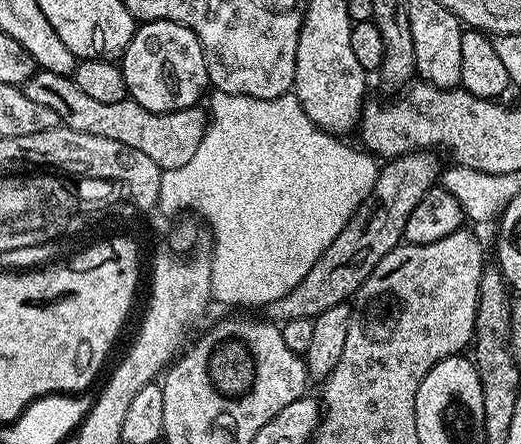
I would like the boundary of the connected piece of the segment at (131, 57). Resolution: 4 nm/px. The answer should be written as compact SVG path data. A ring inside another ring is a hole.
M166 18L142 21L134 29L133 39L121 55L119 65L127 84L128 97L152 114L197 106L201 93L203 98L207 90L209 77L201 41L195 32L191 32L191 28L169 22Z

